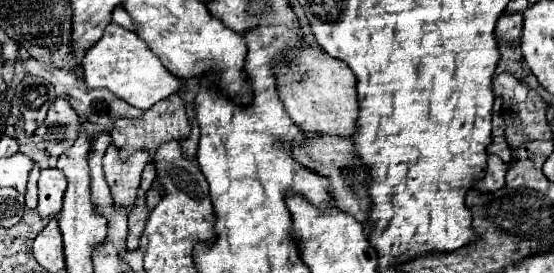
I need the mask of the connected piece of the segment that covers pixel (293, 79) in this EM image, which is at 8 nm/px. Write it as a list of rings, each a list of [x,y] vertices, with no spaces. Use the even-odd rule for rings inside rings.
[[[303,46],[301,50],[291,54],[291,62],[287,66],[277,68],[277,82],[277,90],[285,104],[285,110],[301,132],[339,138],[351,138],[357,132],[357,80],[351,68],[345,66],[345,62],[331,58],[319,46]]]

